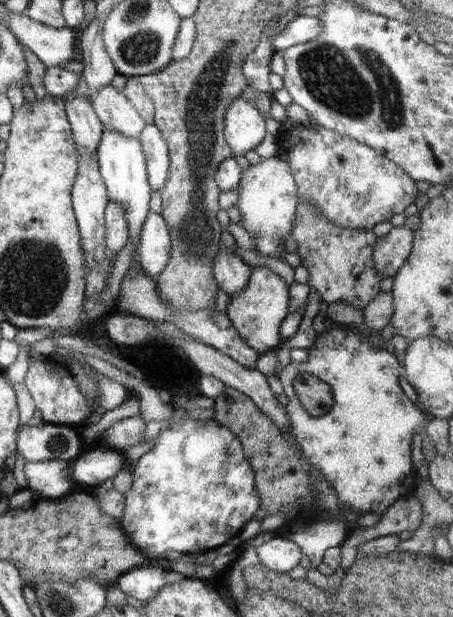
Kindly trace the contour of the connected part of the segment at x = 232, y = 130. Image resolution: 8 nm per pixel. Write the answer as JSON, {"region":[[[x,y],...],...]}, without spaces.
{"region":[[[236,98],[225,114],[224,134],[234,156],[254,150],[267,134],[263,113],[249,101]]]}

